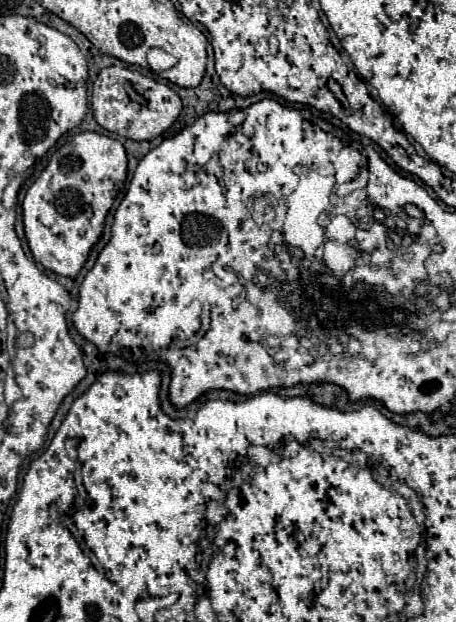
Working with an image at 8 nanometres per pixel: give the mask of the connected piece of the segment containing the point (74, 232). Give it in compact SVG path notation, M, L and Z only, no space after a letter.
M89 131L73 135L69 145L53 153L22 202L25 237L33 259L57 275L75 277L103 233L105 215L115 199L115 181L125 179L127 155L117 139Z

